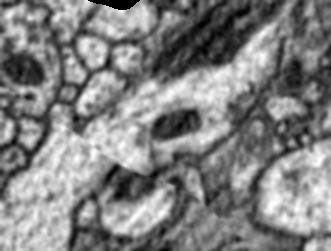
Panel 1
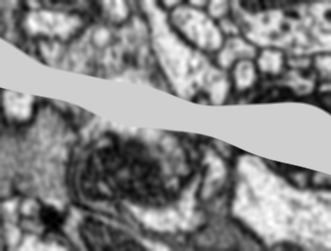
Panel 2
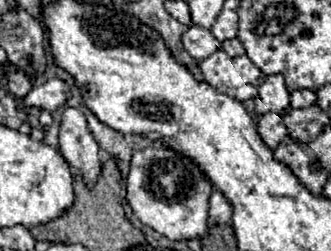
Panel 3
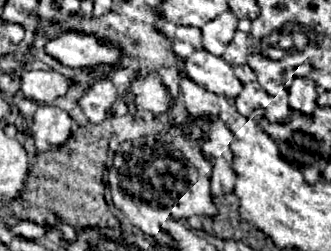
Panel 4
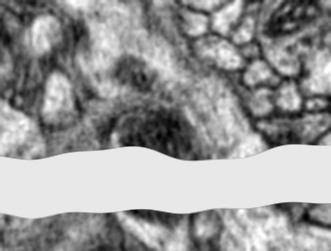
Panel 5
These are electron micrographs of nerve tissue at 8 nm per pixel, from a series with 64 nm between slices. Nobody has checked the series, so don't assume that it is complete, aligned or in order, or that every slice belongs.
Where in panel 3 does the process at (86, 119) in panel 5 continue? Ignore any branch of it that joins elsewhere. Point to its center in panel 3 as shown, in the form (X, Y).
(97, 221)

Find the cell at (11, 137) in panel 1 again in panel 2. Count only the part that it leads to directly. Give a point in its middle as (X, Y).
(271, 63)

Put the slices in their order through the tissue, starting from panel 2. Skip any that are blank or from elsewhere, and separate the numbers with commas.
2, 4, 5, 3, 1

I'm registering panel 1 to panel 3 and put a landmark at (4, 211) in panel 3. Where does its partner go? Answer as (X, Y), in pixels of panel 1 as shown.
(328, 217)

